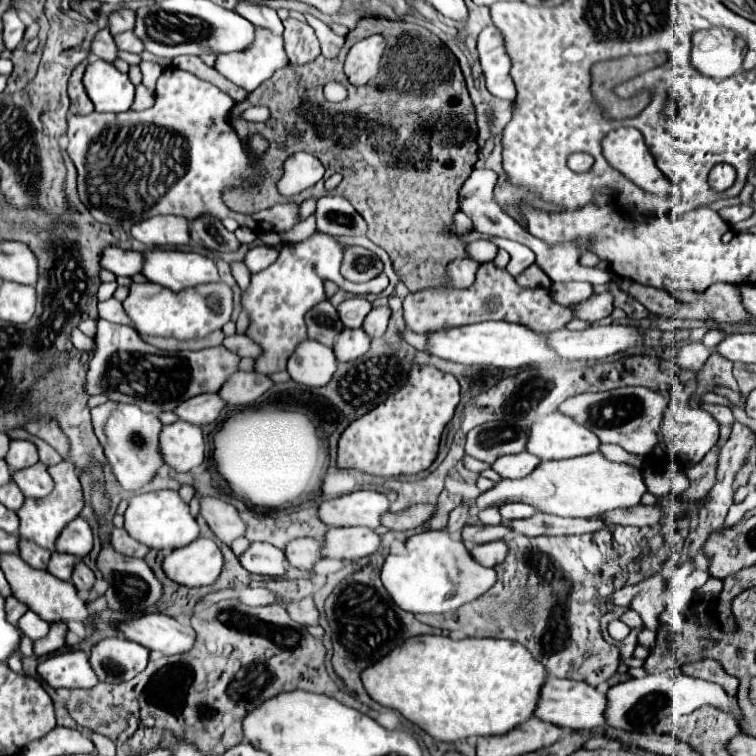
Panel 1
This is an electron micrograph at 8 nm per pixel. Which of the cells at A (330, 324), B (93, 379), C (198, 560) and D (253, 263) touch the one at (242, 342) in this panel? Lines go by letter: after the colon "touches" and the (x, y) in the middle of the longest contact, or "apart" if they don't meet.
A: apart
B: touches (232, 350)
C: apart
D: apart

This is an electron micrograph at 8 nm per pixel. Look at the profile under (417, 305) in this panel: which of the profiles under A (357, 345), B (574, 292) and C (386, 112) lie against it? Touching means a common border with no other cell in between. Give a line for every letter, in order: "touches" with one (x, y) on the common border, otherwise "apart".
A: apart
B: touches (557, 301)
C: touches (427, 287)

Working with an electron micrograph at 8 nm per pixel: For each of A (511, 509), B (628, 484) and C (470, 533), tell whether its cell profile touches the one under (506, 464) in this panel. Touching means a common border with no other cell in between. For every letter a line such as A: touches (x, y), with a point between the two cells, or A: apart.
A: apart
B: touches (524, 476)
C: apart

